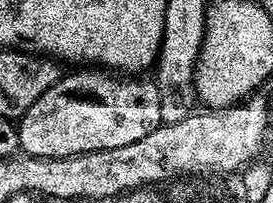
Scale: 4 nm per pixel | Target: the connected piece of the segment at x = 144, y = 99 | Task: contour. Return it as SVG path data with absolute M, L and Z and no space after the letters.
M101 69L74 71L77 71L74 75L62 74L61 80L51 85L47 93L43 93L43 97L39 97L39 101L35 101L35 105L31 105L31 109L27 109L27 113L16 124L17 145L24 154L44 159L62 159L99 149L119 149L119 145L131 145L131 141L139 141L139 137L147 137L147 133L162 126L159 89L152 78L122 77Z

